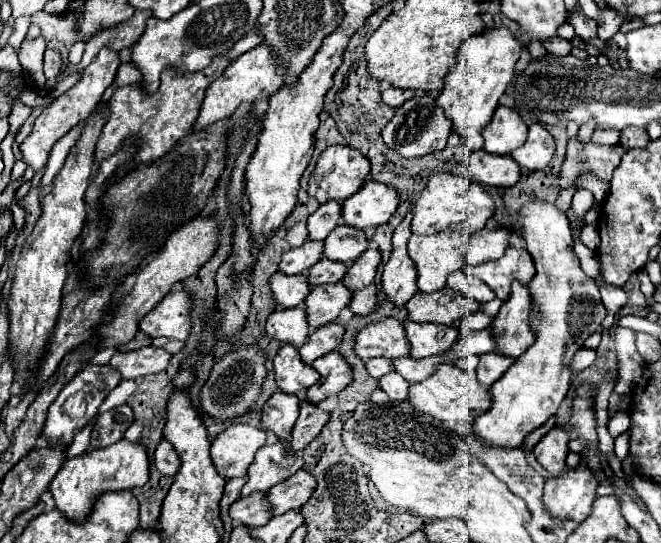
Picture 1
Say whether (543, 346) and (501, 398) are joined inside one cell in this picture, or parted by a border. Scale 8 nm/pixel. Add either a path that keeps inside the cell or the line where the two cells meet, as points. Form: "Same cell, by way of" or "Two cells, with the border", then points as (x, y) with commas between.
Same cell, by way of (532, 377)

